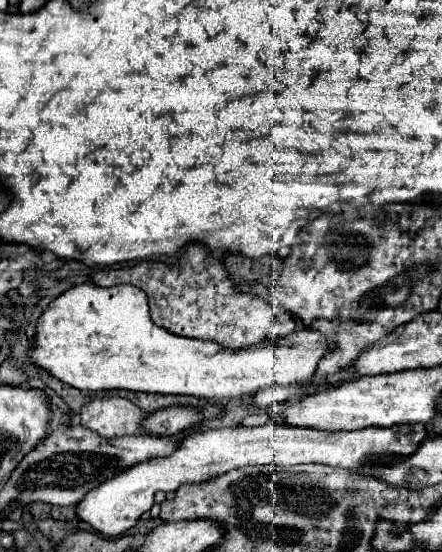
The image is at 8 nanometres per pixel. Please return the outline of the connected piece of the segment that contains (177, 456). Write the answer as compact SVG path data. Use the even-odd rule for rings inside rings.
M268 421L262 427L232 427L232 429L212 429L204 433L192 433L182 439L180 447L170 455L162 459L152 459L146 463L138 463L122 475L102 483L94 491L86 493L86 497L78 503L78 517L92 525L92 529L100 531L102 535L120 535L128 531L138 517L144 511L150 511L154 505L154 495L158 491L176 491L184 483L200 483L212 479L212 475L222 475L224 471L238 469L244 465L298 465L298 463L322 463L330 467L340 469L356 469L364 459L380 459L384 455L410 455L418 447L418 443L426 439L426 427L422 423L406 423L406 425L394 425L394 427L366 427L362 431L320 431L310 427L290 427L290 425L276 425L274 421Z

